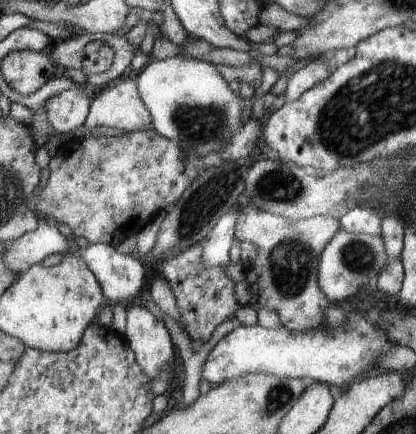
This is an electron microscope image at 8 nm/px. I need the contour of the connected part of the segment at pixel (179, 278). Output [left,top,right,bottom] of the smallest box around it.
[156,239,241,344]

